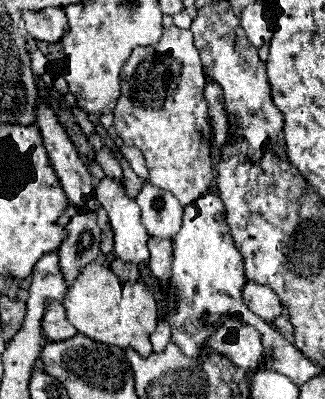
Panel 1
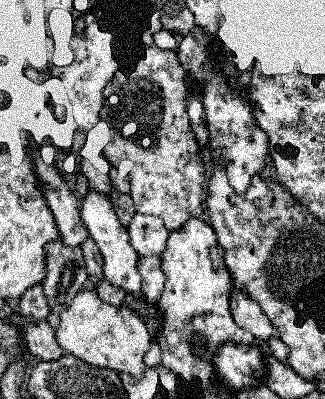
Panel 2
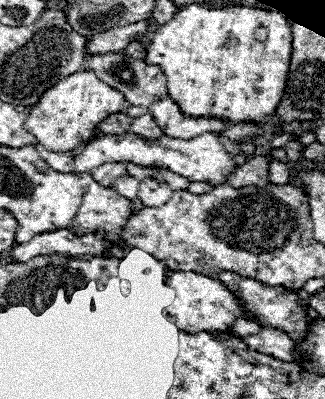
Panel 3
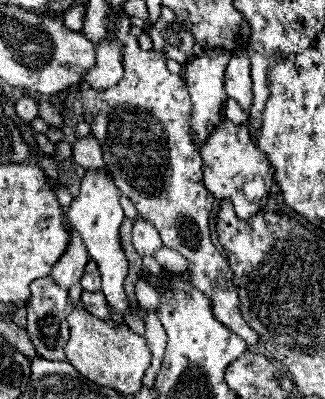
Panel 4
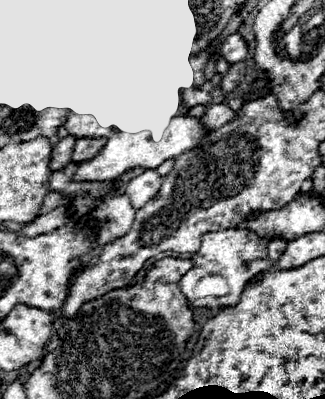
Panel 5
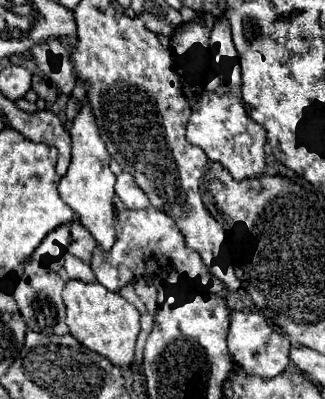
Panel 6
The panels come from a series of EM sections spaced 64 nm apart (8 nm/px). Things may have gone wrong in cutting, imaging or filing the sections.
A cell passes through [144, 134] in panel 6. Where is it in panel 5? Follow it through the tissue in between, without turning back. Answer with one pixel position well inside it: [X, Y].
[257, 162]

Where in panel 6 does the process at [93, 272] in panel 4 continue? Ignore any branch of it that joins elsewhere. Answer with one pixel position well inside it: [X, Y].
[82, 245]

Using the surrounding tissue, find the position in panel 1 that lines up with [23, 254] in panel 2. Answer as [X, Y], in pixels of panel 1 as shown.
[35, 229]

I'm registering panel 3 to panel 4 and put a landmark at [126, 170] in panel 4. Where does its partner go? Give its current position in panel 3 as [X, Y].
[230, 202]

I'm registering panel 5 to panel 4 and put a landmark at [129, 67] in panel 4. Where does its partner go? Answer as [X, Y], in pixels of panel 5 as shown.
[300, 137]

